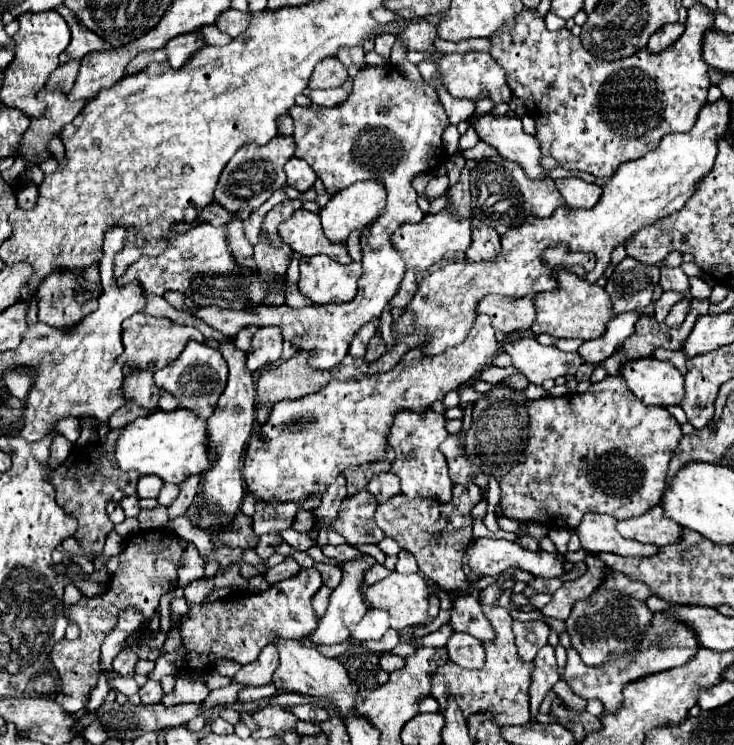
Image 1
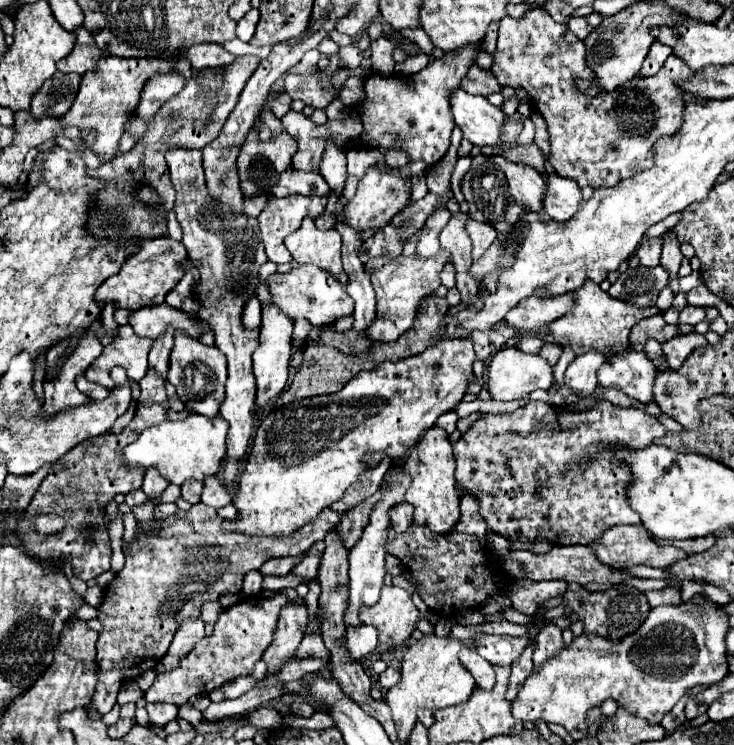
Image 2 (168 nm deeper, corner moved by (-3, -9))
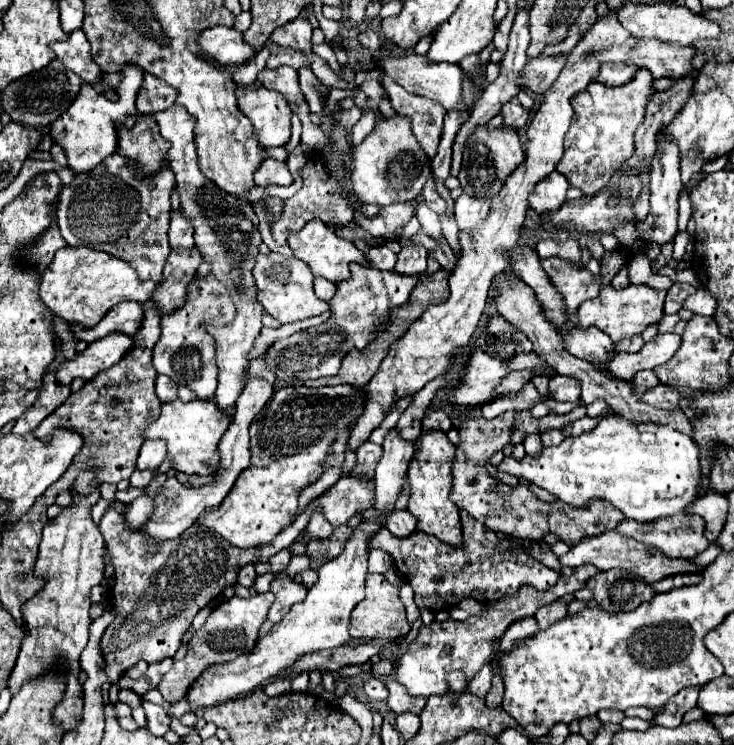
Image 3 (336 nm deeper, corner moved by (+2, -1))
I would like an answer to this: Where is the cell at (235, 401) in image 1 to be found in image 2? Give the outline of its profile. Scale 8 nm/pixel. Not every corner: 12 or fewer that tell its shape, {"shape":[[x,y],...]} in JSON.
{"shape":[[200,150],[166,154],[200,320],[228,358],[220,480],[232,492],[254,432],[258,330],[244,302],[266,262],[258,220],[204,188]]}

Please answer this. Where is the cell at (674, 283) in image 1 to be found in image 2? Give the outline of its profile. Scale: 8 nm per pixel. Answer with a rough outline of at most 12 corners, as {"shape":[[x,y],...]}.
{"shape":[[668,232],[664,236],[660,266],[670,276],[682,262],[680,244]]}

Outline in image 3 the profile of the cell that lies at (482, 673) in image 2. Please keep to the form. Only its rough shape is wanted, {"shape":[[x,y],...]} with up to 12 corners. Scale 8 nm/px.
{"shape":[[491,664],[477,672],[471,684],[471,694],[485,698],[491,688]]}

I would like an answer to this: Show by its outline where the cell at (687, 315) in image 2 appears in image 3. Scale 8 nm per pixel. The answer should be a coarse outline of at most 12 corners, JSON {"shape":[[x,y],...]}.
{"shape":[[699,288],[683,304],[693,314],[713,316],[717,300]]}

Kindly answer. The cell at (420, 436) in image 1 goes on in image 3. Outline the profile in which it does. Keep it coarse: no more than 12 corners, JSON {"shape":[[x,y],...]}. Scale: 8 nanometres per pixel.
{"shape":[[421,436],[409,466],[407,510],[417,530],[459,548],[459,508],[449,500],[455,446]]}

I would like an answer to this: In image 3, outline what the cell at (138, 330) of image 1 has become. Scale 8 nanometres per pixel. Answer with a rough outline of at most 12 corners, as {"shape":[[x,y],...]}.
{"shape":[[107,334],[75,358],[61,360],[55,382],[91,380],[117,364],[131,336]]}

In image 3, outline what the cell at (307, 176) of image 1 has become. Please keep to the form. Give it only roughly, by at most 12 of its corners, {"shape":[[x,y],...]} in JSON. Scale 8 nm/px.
{"shape":[[273,158],[255,172],[259,186],[289,186],[293,176],[285,162]]}

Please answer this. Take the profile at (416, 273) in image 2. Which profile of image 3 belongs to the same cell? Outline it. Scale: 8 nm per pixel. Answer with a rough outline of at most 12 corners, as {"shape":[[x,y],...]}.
{"shape":[[353,262],[331,316],[273,342],[285,384],[335,376],[407,302],[419,276]]}

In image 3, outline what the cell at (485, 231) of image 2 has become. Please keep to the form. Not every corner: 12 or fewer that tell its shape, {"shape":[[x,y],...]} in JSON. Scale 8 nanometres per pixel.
{"shape":[[461,194],[455,220],[461,230],[487,218],[489,200]]}

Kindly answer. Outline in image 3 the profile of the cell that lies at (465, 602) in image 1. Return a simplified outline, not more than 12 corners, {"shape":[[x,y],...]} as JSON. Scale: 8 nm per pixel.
{"shape":[[535,616],[517,620],[503,634],[497,654],[511,650],[519,640],[533,636]]}

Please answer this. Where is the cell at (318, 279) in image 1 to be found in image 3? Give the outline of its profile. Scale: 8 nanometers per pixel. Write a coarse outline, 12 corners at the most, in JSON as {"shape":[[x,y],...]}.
{"shape":[[295,256],[255,258],[247,292],[281,324],[319,316],[329,304]]}

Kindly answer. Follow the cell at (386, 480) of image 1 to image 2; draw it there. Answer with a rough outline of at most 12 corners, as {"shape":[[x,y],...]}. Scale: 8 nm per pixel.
{"shape":[[396,504],[388,510],[390,524],[404,532],[412,522],[412,506]]}

